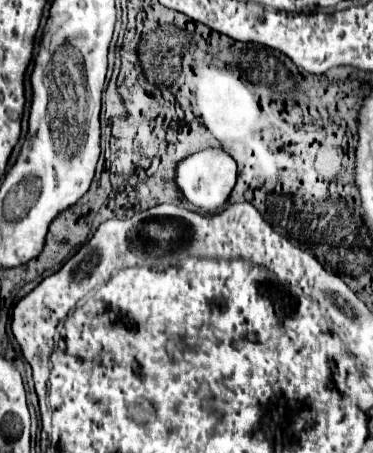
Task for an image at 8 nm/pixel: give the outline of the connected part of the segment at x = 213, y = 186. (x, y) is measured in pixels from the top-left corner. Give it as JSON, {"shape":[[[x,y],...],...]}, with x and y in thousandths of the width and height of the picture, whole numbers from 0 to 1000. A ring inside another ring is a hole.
{"shape":[[[547,329],[477,360],[472,404],[515,453],[536,457],[552,470],[574,470],[574,466],[584,466],[584,457],[595,457],[606,448],[606,439],[633,404],[633,355],[606,333]]]}

